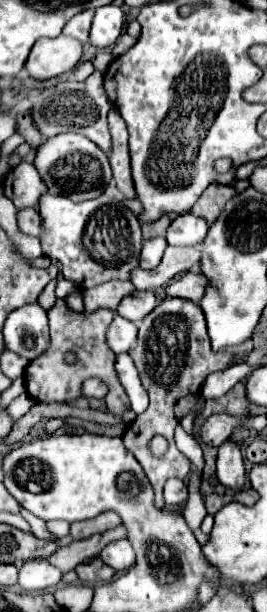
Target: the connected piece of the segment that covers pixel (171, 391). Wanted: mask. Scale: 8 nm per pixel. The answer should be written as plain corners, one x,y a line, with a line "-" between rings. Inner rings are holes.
165,298
151,310
151,316
143,318
139,326
139,338
135,346
129,348
129,356
133,358
143,388
149,394
149,406
123,432
123,442
125,448
139,460
149,482
153,484
155,504
163,508
163,484
167,482
167,478
175,476
185,480
191,472
191,462
175,446
175,426
181,422
181,418
185,418
191,412
191,408
197,406
203,380
213,372
225,370
231,364
233,356
217,354
215,350
211,350
203,310
195,302
183,298
-
155,434
163,434
169,442
169,450
163,458
155,458
147,448
149,440

